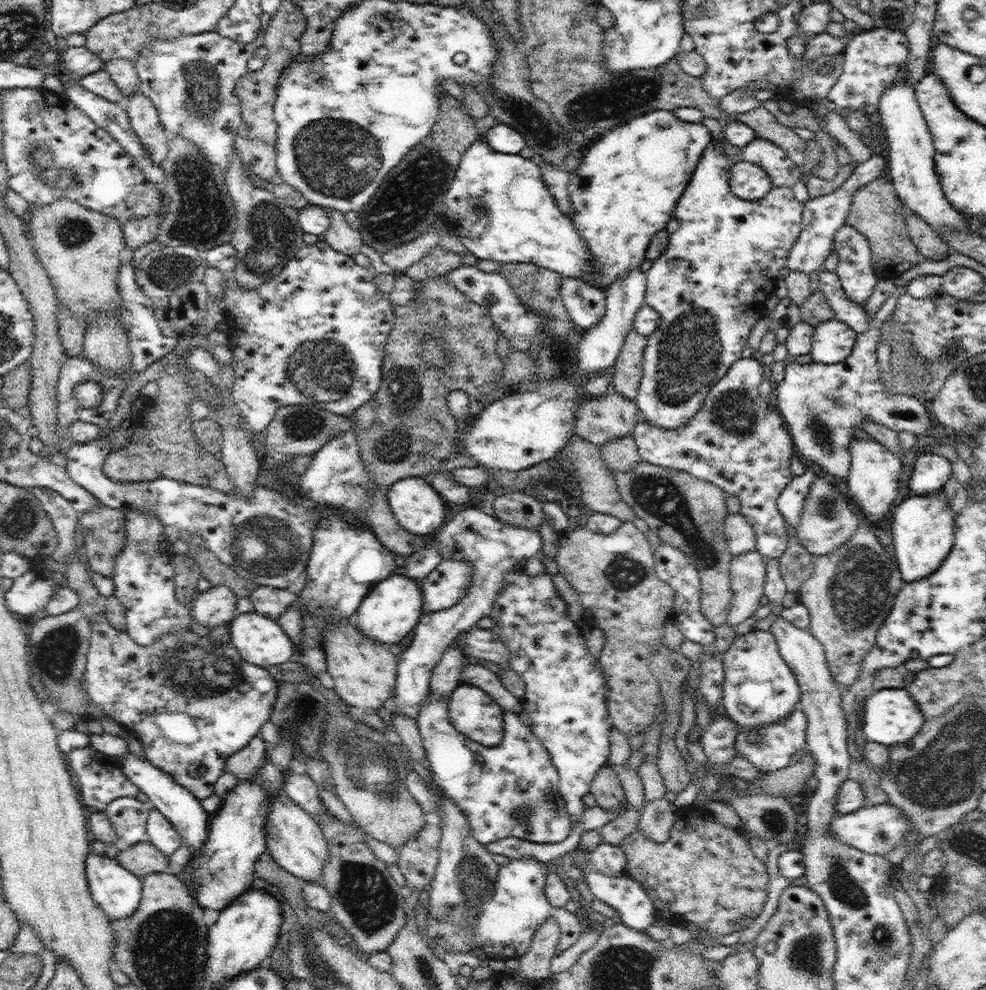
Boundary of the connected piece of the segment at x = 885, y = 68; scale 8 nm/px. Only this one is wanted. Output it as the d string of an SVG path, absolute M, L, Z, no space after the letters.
M868 29L854 35L842 52L845 56L842 72L822 100L826 110L839 111L848 107L864 111L868 115L876 113L880 95L902 73L906 65L909 55L908 37L905 32L896 29Z

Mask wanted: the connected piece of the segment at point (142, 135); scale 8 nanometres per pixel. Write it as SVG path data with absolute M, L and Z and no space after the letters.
M137 90L129 96L126 113L132 130L143 142L149 157L152 157L156 165L162 165L169 151L170 138L160 124L152 100Z

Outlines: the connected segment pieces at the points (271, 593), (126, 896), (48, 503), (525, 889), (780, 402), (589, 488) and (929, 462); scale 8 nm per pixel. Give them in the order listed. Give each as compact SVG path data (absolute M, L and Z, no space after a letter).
M273 586L256 587L249 599L254 605L254 611L271 619L277 619L284 614L290 606L297 604L298 595L284 588Z
M94 850L88 852L86 857L85 872L94 902L103 910L110 919L128 918L136 912L142 896L142 883L134 874L119 864L116 858L108 858Z
M32 486L30 490L40 501L42 508L52 519L57 532L58 546L51 554L52 559L60 561L63 556L75 552L74 528L78 524L80 514L59 492L48 487Z
M534 857L522 859L510 859L507 866L500 866L498 879L495 884L495 894L484 904L481 913L475 920L473 926L475 931L471 934L476 946L482 947L484 953L490 959L520 959L524 954L528 953L532 944L534 933L547 921L547 918L554 918L560 927L560 942L558 942L558 955L573 946L581 936L580 920L574 913L570 913L567 909L558 906L552 906L545 894L547 880L547 866L545 863L536 861Z
M907 285L903 286L897 286L895 291L893 292L892 296L890 296L880 307L880 309L877 311L877 313L873 316L872 324L870 324L870 327L868 327L868 331L864 332L864 334L860 334L857 336L856 344L854 345L853 352L851 353L851 356L846 359L846 361L837 363L837 364L823 364L823 363L811 363L811 364L798 364L798 362L790 362L788 363L786 361L785 364L785 376L784 380L780 382L776 389L776 406L782 413L782 418L784 420L784 424L788 428L788 431L791 434L791 438L793 440L795 452L799 455L801 459L808 461L810 464L814 464L822 468L825 472L827 472L830 475L833 475L836 479L839 479L842 481L842 479L846 478L850 471L850 466L852 466L852 454L851 454L851 444L852 441L855 440L854 437L854 430L857 428L863 429L863 420L865 418L872 419L873 421L878 422L878 424L887 426L890 430L895 430L897 433L902 432L902 430L906 430L906 432L912 432L917 437L919 435L926 435L931 433L931 426L930 426L930 410L922 404L922 402L919 402L916 400L916 398L909 396L909 395L894 395L892 397L891 395L886 394L885 392L885 386L882 384L881 378L880 378L880 370L878 366L878 360L877 360L877 349L878 349L878 343L880 343L880 327L882 327L882 323L884 321L888 321L891 314L893 314L893 310L895 309L895 306L897 305L897 300L902 296L904 293L907 292Z
M574 434L568 439L563 449L559 450L555 459L560 463L563 470L570 469L572 476L577 479L584 494L582 500L587 508L595 512L615 516L619 518L621 522L633 522L637 517L635 510L622 500L617 488L615 476L605 466L600 447Z
M930 452L916 458L914 470L909 479L911 494L933 494L943 490L950 480L953 467L950 460Z

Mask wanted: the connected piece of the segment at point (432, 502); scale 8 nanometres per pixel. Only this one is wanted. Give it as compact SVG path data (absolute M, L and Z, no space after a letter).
M402 478L387 488L386 498L397 523L408 532L430 537L442 528L445 502L427 478Z

